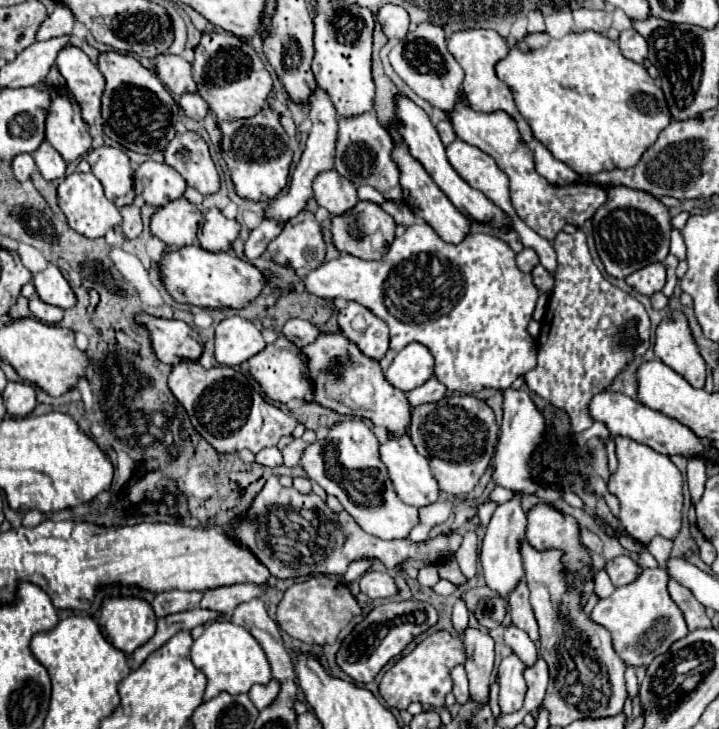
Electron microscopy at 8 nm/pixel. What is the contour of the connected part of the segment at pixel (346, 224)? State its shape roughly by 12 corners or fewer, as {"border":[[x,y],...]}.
{"border":[[360,200],[332,218],[340,252],[380,260],[394,240],[394,220]]}

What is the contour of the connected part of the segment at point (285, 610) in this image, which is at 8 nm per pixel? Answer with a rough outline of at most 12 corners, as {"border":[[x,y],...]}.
{"border":[[318,574],[284,592],[276,622],[306,644],[332,644],[362,610]]}

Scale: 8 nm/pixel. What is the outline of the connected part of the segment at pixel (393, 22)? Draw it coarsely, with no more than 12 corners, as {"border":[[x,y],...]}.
{"border":[[396,4],[378,12],[378,22],[388,38],[404,38],[408,12]]}

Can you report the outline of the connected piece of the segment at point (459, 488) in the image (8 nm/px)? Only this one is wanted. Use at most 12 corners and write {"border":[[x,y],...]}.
{"border":[[452,394],[412,410],[444,494],[468,494],[496,446],[492,408]]}

